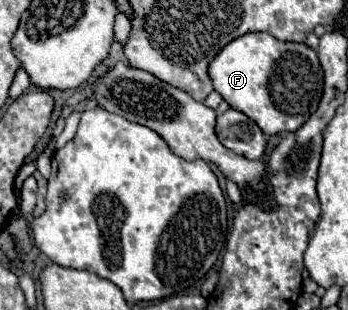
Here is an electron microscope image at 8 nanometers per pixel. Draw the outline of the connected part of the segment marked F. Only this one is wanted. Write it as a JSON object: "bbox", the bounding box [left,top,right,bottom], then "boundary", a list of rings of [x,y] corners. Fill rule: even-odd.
{"bbox":[209,32,323,136],"boundary":[[[251,32],[229,42],[211,60],[209,78],[213,82],[213,88],[223,96],[223,100],[231,108],[247,114],[263,130],[263,134],[269,134],[269,136],[297,130],[317,110],[317,104],[323,94],[323,70],[321,70],[317,52],[305,44],[281,42],[267,32]]]}

